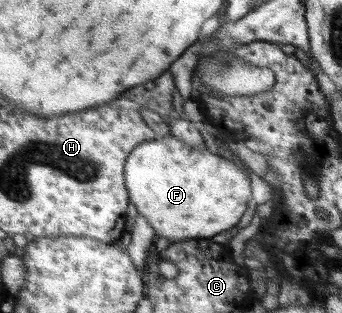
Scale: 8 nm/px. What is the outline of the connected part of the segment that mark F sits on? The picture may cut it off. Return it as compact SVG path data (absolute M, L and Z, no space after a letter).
M172 134L159 139L154 138L149 141L141 142L140 145L136 146L135 150L128 155L124 172L126 172L128 200L136 206L138 214L142 215L142 217L146 217L146 220L150 223L150 227L154 229L154 232L159 237L166 237L170 240L174 240L174 242L190 239L208 239L214 235L219 235L221 232L224 232L224 230L230 230L230 228L244 216L244 212L248 210L248 200L252 200L250 178L248 178L248 174L246 174L240 166L236 166L232 160L225 159L222 153L212 153L207 148L204 149L203 145L188 145Z

